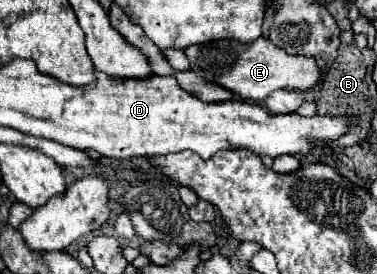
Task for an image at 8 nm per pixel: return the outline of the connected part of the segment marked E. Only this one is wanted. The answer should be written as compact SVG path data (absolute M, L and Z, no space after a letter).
M258 38L252 44L238 44L236 40L216 40L210 44L194 44L194 46L186 48L184 54L186 54L192 70L202 74L208 82L220 84L220 86L228 88L230 92L234 92L242 98L254 100L258 104L264 102L264 98L278 88L308 90L322 78L322 72L316 66L314 58L286 54L282 48L274 46L268 38Z

